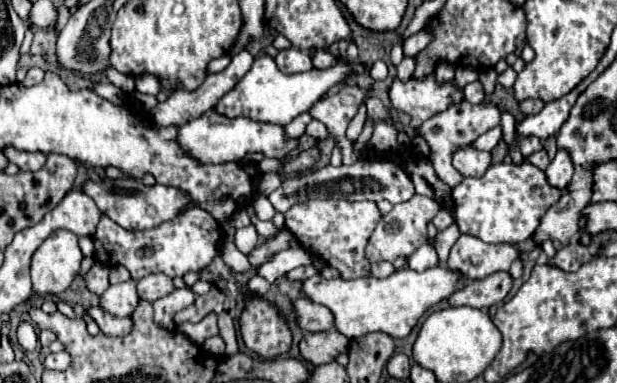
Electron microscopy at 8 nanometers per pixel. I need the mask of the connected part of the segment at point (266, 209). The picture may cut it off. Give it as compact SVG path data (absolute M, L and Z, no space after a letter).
M259 195L259 197L253 201L253 207L255 207L257 217L273 217L273 215L275 215L273 205L271 205L271 203L269 203L269 199L267 199L267 197L263 197L263 195Z

